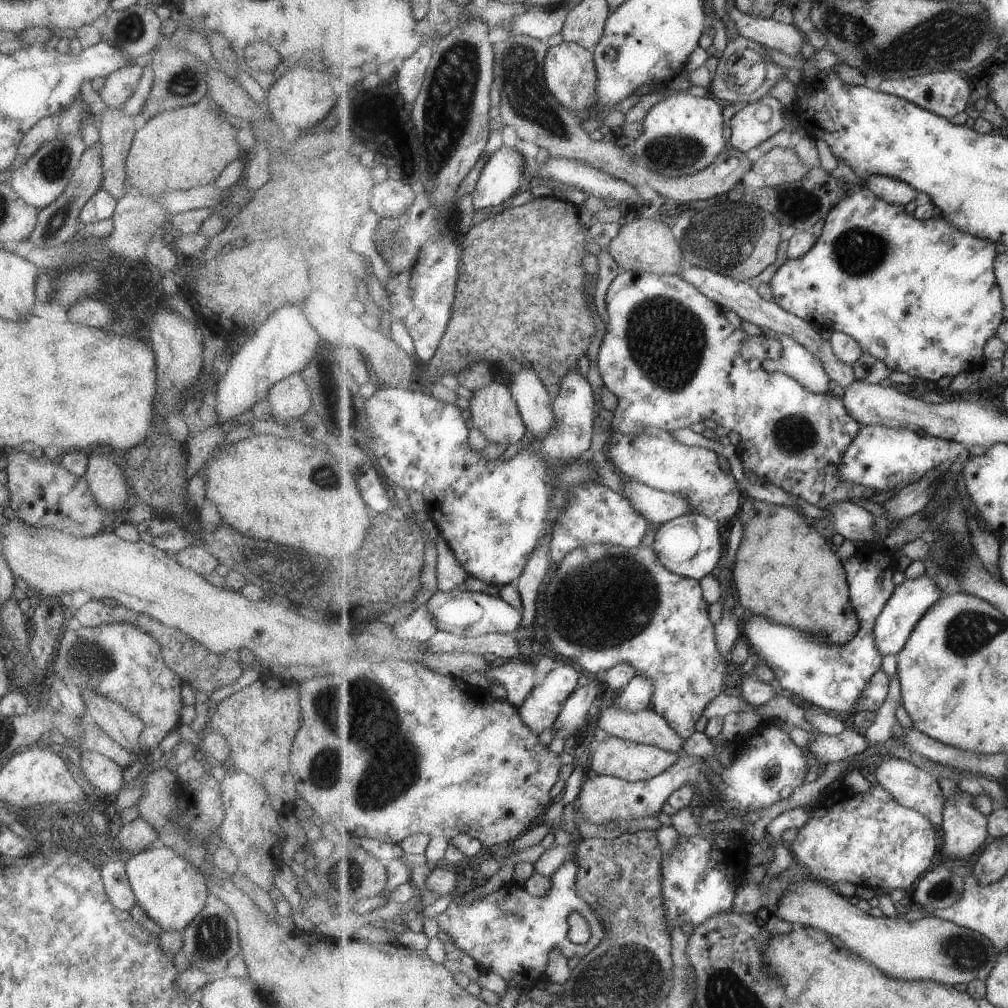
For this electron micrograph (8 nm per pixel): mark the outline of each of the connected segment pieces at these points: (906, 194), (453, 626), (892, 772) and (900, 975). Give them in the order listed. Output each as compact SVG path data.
M871 176L863 185L873 190L879 198L901 206L909 204L911 200L919 196L919 191L914 186L896 178L889 178L889 176Z
M456 589L449 593L437 591L425 604L433 616L438 631L454 633L459 637L479 637L490 633L510 634L523 624L522 612L515 610L505 600L483 591L479 593Z
M893 757L880 764L876 769L875 778L885 790L895 796L895 800L898 800L899 804L911 810L922 812L935 826L942 826L946 810L946 796L942 789L941 780L936 775L919 768L911 761Z
M795 882L774 910L785 921L811 926L831 936L841 936L859 956L867 956L881 972L895 980L933 980L941 984L966 984L975 979L986 981L999 962L999 952L983 933L929 916L915 921L875 918L853 906L847 897L825 882Z

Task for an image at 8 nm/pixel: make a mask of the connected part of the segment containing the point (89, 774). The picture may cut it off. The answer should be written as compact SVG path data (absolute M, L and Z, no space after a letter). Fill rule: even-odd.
M80 752L80 775L91 783L101 793L115 796L124 788L122 768L109 758L95 752Z

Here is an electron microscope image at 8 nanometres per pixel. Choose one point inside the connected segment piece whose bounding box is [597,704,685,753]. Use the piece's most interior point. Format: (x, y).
(647, 727)

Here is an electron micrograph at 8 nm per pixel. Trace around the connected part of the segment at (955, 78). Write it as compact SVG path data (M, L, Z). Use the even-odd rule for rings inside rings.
M933 72L929 74L923 74L923 76L915 76L913 78L889 78L882 79L878 89L881 92L893 94L893 96L901 96L905 100L913 102L925 108L931 110L933 114L938 114L941 117L947 119L957 116L959 112L963 112L967 106L969 106L969 100L971 96L971 84L967 84L967 80L961 76L958 72Z

